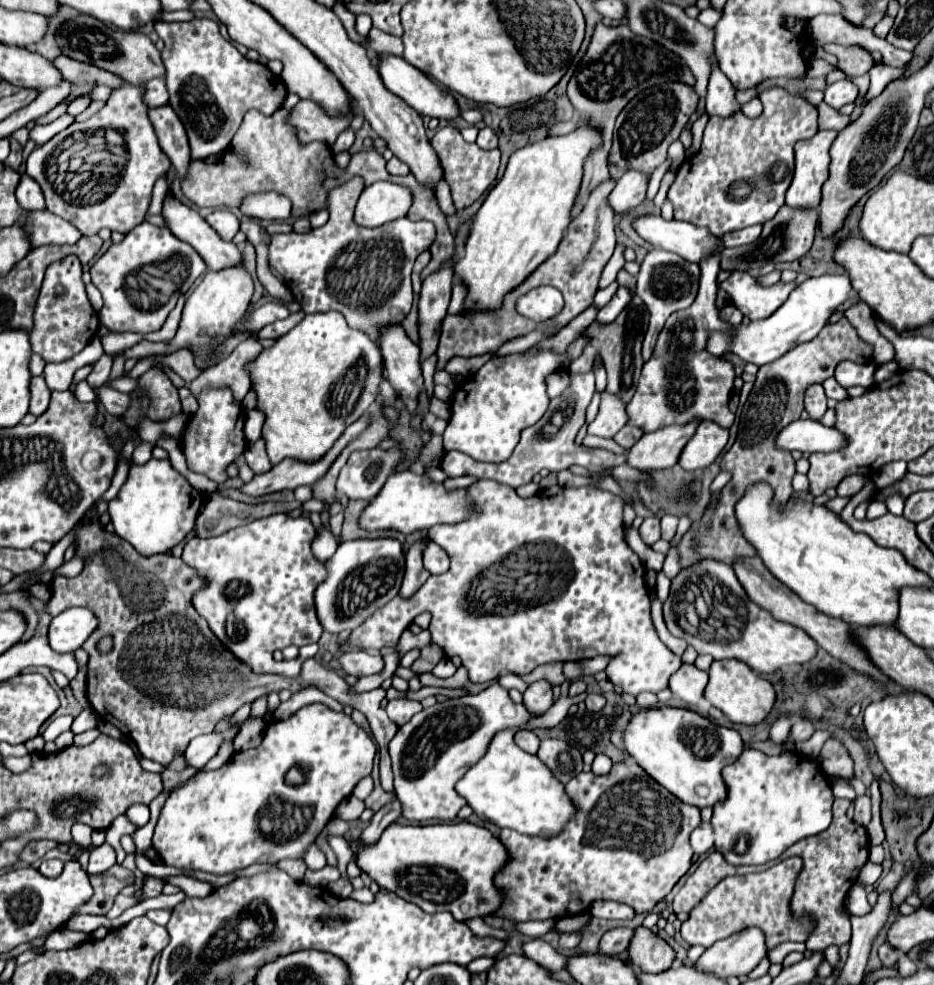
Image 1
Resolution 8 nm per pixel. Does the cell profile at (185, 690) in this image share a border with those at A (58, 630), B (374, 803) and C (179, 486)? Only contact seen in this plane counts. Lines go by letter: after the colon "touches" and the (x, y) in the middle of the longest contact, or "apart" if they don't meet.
A: touches (91, 612)
B: touches (380, 775)
C: touches (133, 547)

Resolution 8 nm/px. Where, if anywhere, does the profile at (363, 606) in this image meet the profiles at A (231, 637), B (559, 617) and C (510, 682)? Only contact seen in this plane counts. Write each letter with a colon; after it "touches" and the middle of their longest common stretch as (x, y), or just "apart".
A: touches (313, 597)
B: touches (374, 612)
C: apart

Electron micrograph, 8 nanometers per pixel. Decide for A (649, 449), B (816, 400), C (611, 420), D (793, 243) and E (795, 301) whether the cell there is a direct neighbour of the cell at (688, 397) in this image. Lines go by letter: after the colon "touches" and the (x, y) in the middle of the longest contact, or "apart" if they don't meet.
A: touches (671, 425)
B: apart
C: touches (626, 414)
D: touches (719, 262)
E: touches (710, 336)

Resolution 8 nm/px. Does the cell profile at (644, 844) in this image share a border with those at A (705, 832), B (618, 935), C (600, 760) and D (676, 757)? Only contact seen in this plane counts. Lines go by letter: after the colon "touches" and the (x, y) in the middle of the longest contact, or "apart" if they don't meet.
A: touches (689, 840)
B: apart
C: touches (602, 774)
D: touches (663, 785)

